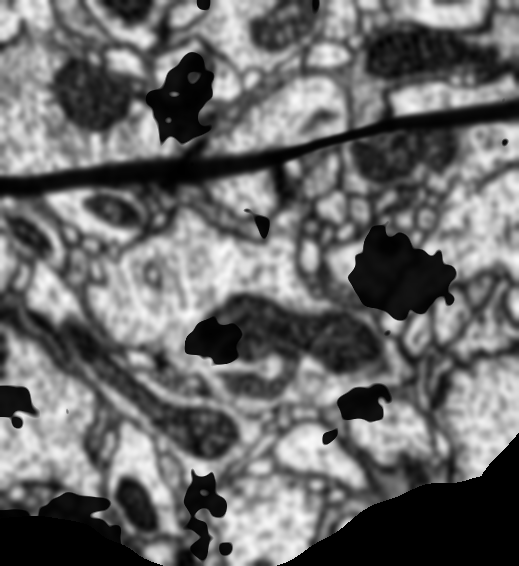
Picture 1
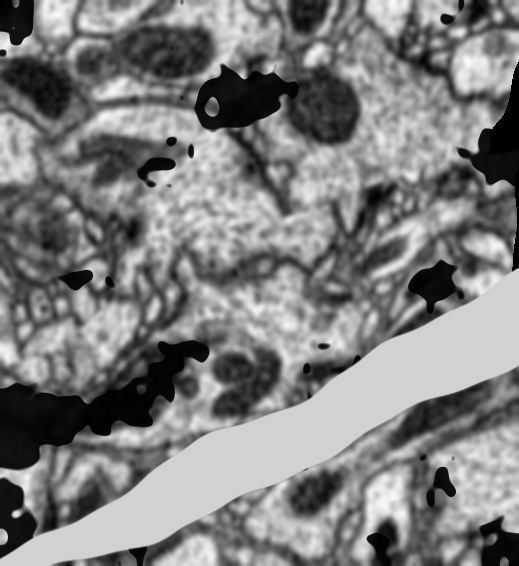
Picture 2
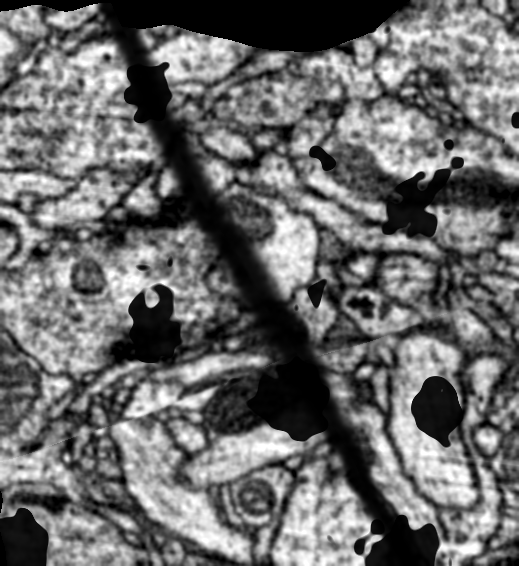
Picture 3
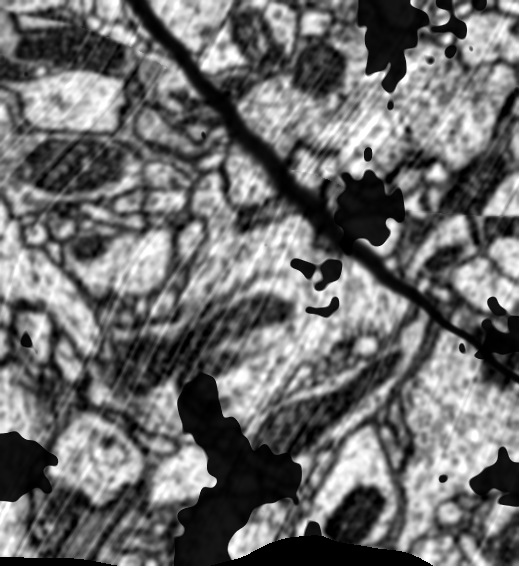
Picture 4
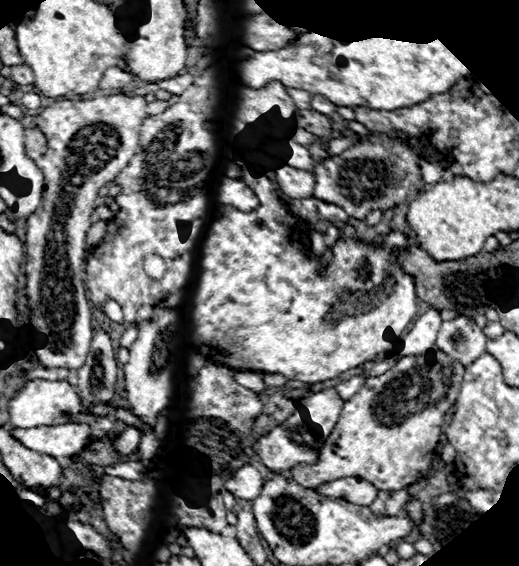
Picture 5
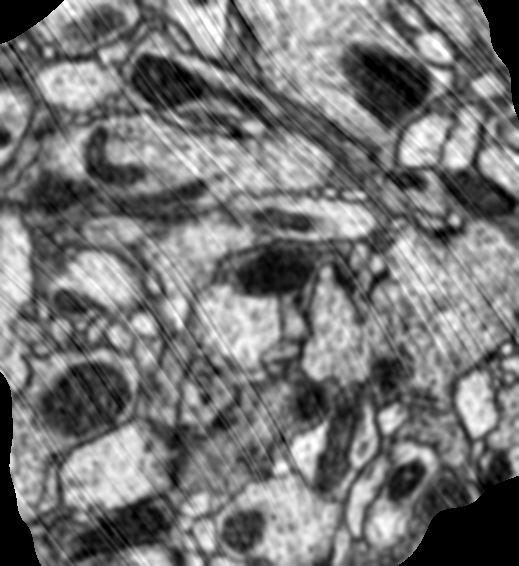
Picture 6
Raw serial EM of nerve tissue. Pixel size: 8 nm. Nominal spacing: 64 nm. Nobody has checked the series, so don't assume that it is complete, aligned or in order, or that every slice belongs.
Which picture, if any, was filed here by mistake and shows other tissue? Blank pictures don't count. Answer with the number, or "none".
3

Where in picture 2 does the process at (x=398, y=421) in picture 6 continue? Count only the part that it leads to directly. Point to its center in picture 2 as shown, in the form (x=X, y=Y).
(x=317, y=56)

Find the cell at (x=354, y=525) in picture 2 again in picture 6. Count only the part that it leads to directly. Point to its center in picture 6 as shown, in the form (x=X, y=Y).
(x=179, y=37)

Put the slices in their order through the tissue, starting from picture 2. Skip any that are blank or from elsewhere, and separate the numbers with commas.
2, 5, 1, 4, 6

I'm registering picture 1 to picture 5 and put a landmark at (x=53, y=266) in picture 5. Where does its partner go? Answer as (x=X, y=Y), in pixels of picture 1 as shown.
(x=96, y=361)

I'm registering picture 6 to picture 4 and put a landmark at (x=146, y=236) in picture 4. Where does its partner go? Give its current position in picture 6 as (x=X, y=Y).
(x=113, y=295)

